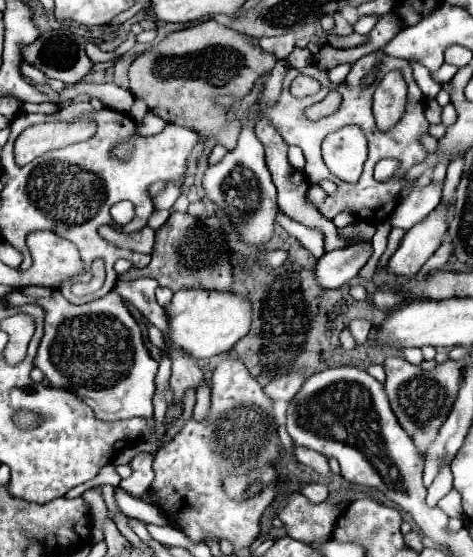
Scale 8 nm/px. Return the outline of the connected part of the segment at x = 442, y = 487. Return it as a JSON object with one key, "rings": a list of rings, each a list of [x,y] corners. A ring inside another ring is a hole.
{"rings":[[[446,465],[446,469],[442,469],[442,473],[438,473],[436,481],[428,487],[428,505],[436,507],[438,501],[452,489],[452,473],[450,473],[450,465]]]}

